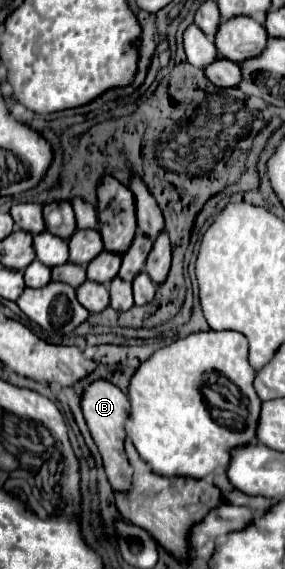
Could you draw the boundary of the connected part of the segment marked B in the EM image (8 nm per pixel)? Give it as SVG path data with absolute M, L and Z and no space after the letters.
M96 378L80 394L80 408L84 414L86 426L90 430L90 436L92 436L92 440L98 446L98 452L102 456L108 482L112 484L114 490L128 490L132 470L130 470L130 464L128 464L126 454L124 454L126 432L122 428L122 422L124 422L126 412L128 412L128 396L120 388L116 388L112 382L104 380L104 378Z

